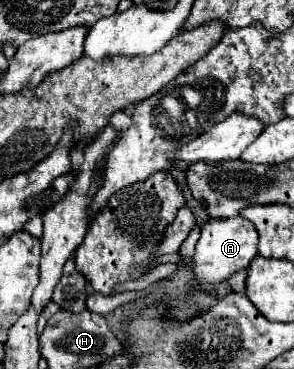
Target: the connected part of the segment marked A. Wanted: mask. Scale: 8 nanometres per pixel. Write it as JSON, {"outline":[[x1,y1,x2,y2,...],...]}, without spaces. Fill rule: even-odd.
{"outline":[[243,216,225,218,225,220,223,218,207,220,205,224,201,224,201,238,195,246,195,268,193,268,195,278,199,280,199,284,227,280,233,272,249,266,251,258,257,254,257,242,259,242,259,232]]}

